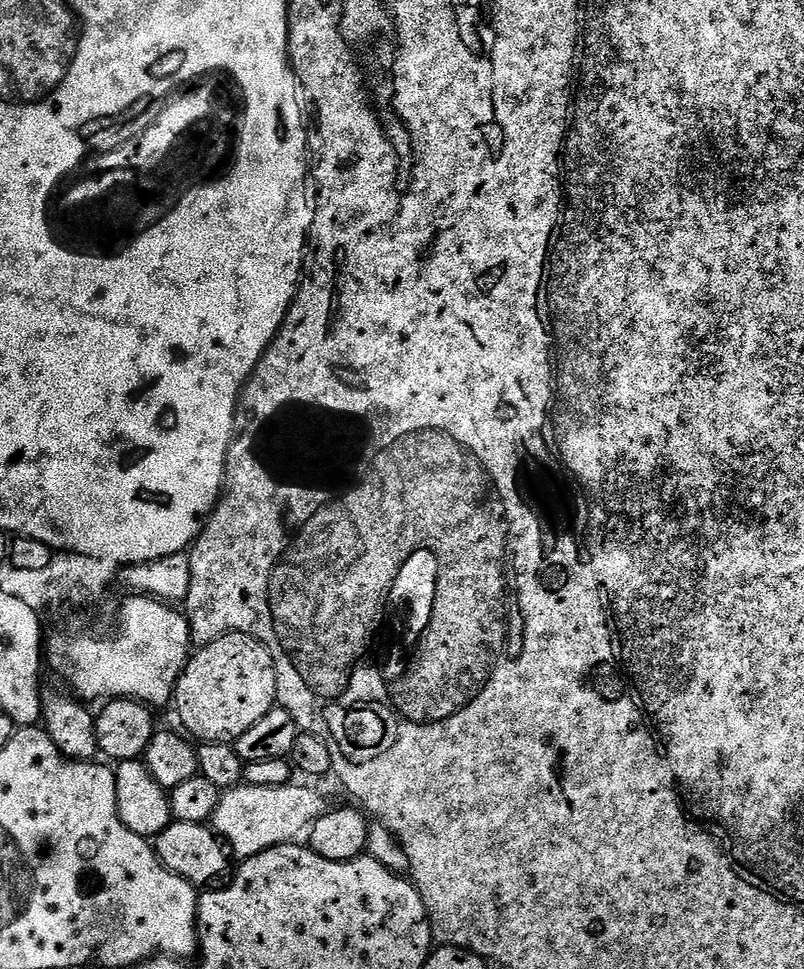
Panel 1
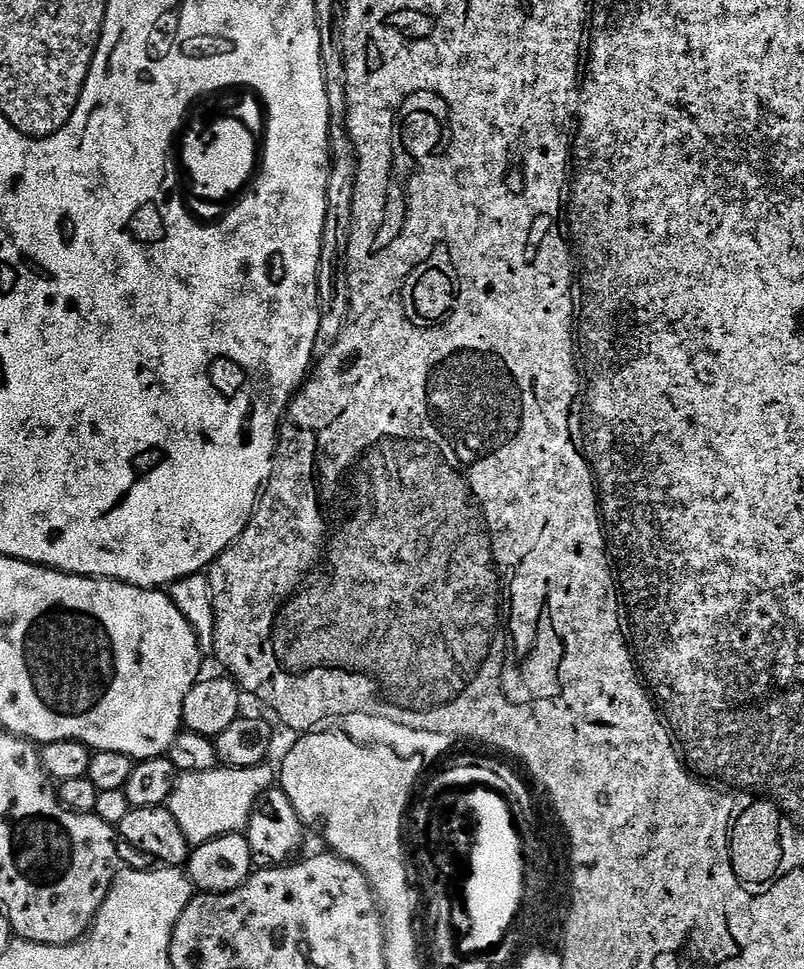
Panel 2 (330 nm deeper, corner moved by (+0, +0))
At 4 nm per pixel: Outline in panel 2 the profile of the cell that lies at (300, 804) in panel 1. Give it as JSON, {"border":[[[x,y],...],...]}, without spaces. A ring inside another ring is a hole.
{"border":[[[267,763],[256,768],[217,766],[209,772],[182,772],[176,777],[176,785],[166,807],[170,814],[174,814],[174,822],[182,826],[182,834],[186,834],[189,845],[205,844],[220,836],[243,833],[258,798],[267,788],[273,787],[277,780],[277,769]]]}

